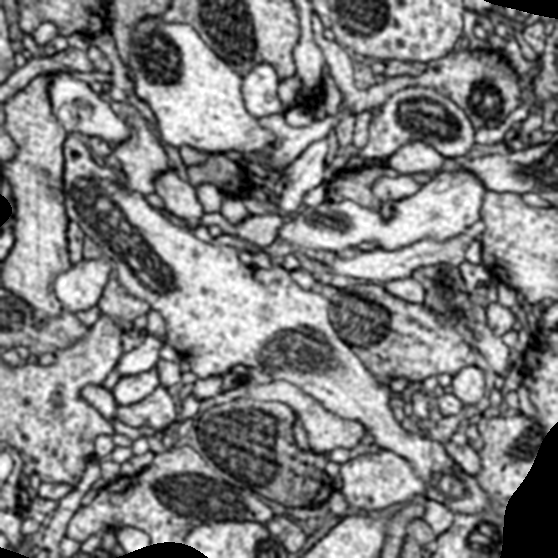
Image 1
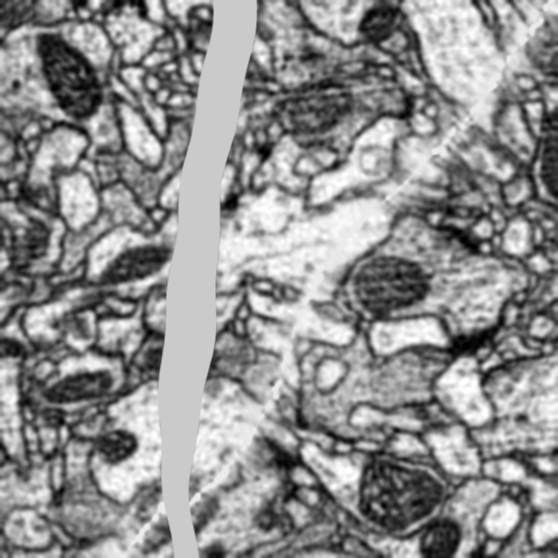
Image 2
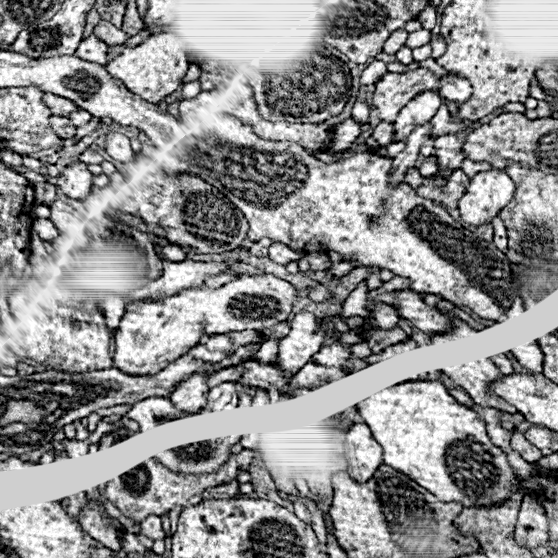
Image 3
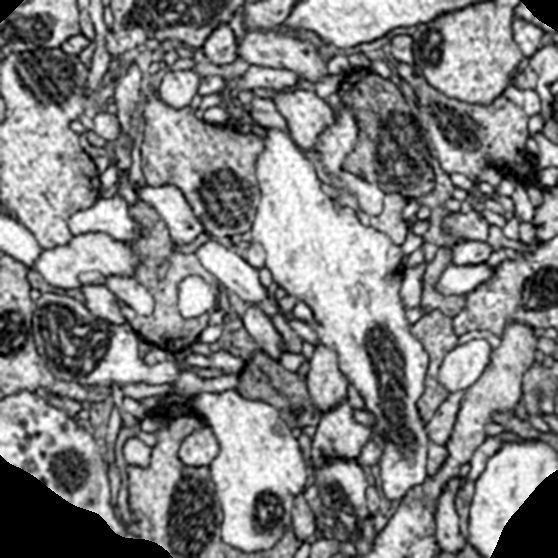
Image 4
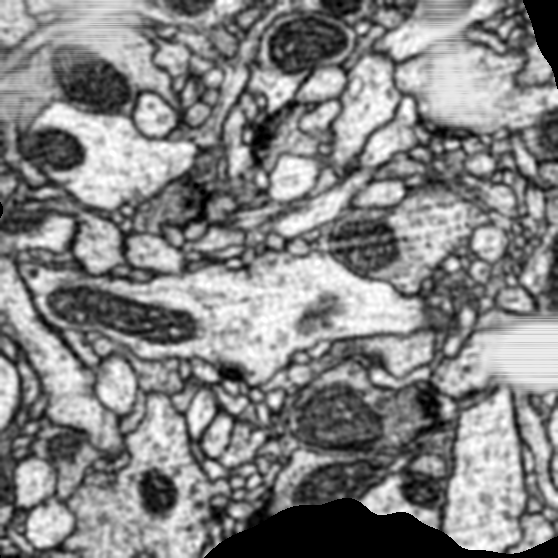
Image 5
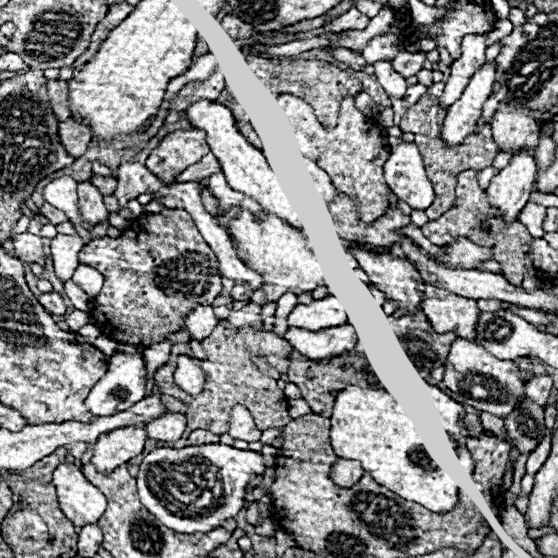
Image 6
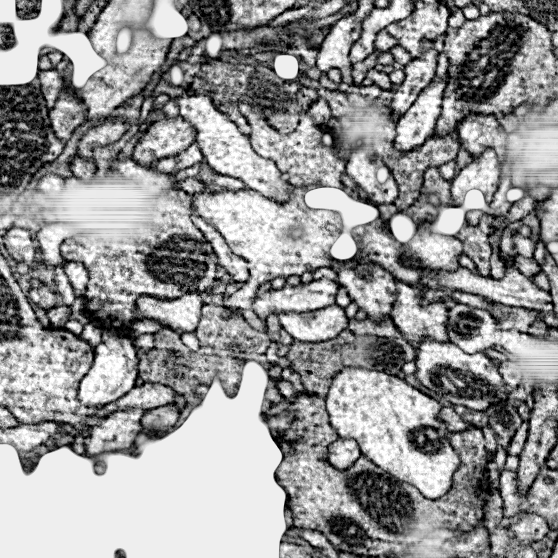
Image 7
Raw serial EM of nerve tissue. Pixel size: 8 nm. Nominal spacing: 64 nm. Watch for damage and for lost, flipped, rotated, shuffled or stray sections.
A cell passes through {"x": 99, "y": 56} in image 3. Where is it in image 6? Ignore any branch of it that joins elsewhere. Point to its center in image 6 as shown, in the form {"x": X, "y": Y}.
{"x": 57, "y": 90}

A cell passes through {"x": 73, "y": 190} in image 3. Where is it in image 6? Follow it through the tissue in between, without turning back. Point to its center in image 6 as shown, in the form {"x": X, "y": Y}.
{"x": 91, "y": 201}

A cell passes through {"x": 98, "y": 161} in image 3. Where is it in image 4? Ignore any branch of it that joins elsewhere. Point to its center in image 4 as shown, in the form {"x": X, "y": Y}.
{"x": 213, "y": 85}

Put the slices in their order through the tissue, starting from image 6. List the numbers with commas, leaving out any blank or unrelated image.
6, 7, 2, 4, 5, 1, 3

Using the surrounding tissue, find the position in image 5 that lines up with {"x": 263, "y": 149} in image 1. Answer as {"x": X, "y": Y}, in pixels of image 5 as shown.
{"x": 187, "y": 161}

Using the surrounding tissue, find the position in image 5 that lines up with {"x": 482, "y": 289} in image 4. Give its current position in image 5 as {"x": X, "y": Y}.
{"x": 180, "y": 440}

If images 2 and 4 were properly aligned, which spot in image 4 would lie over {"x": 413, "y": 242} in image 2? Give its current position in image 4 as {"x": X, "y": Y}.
{"x": 245, "y": 156}

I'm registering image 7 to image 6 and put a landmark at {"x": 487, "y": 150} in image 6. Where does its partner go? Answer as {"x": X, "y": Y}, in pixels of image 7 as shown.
{"x": 451, "y": 142}

